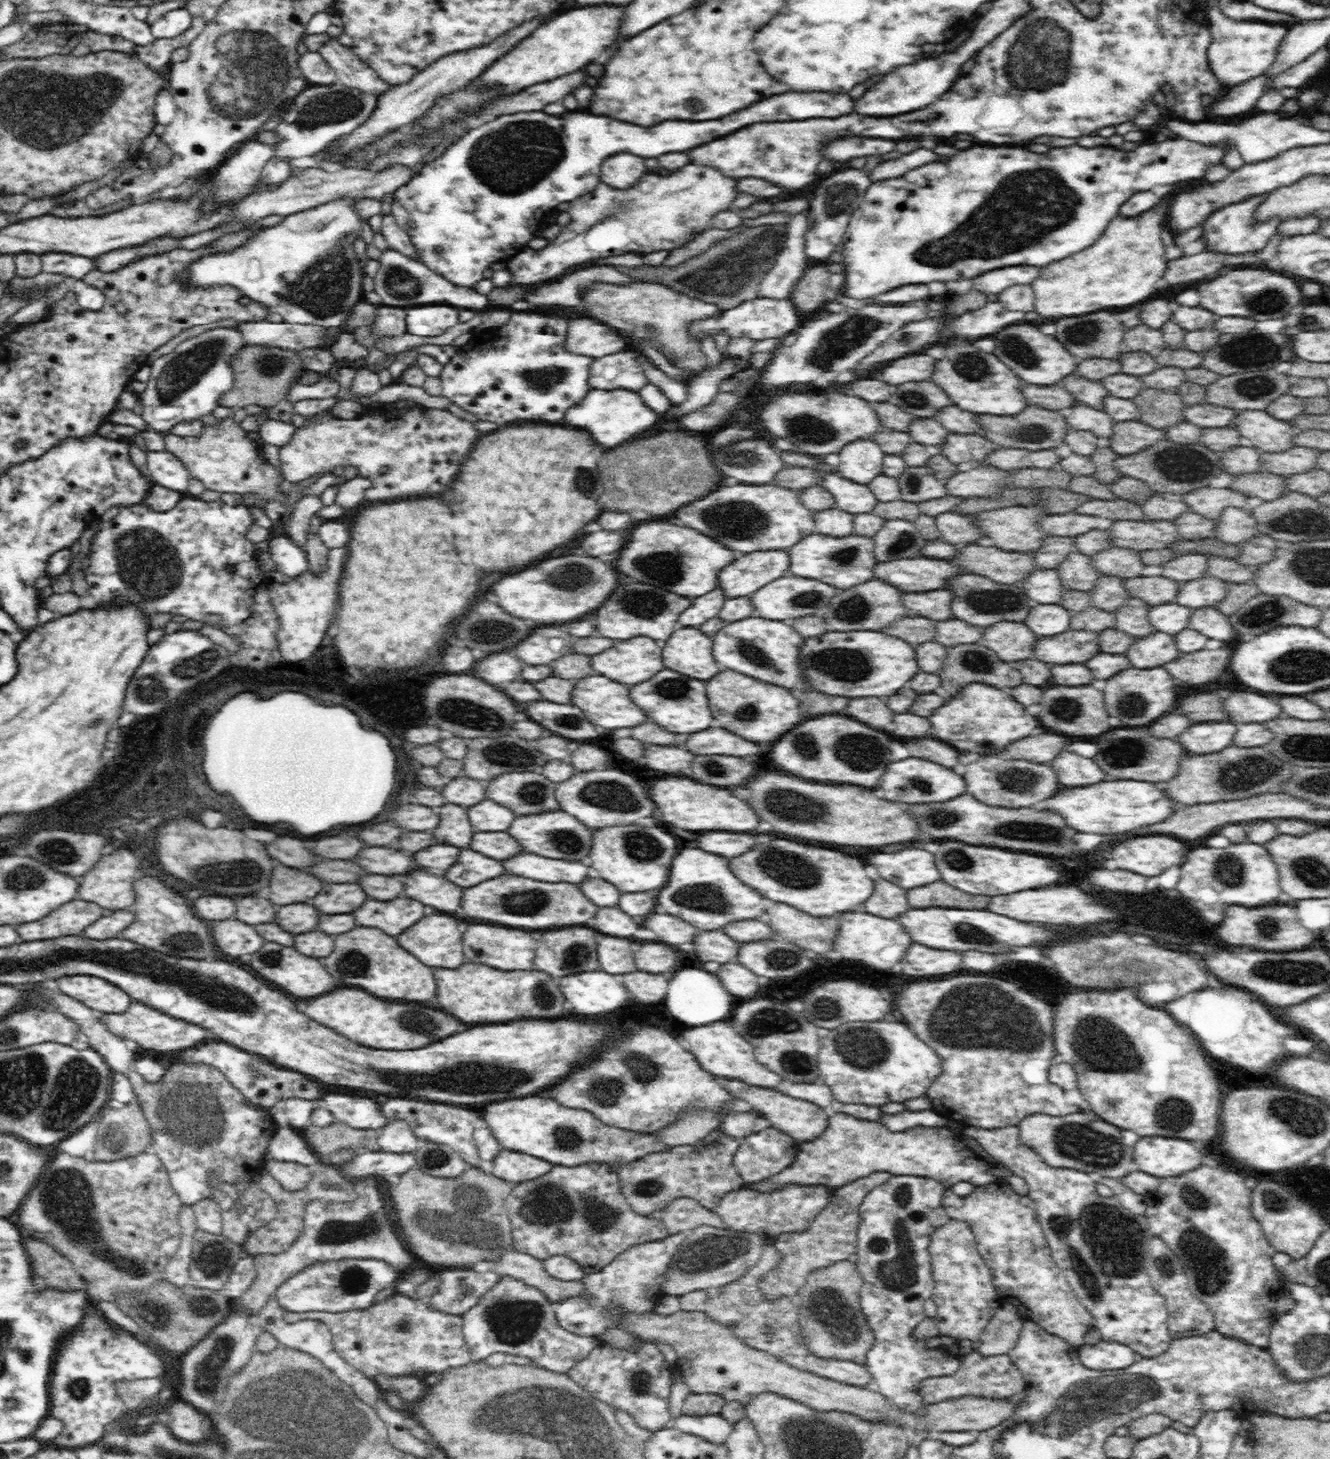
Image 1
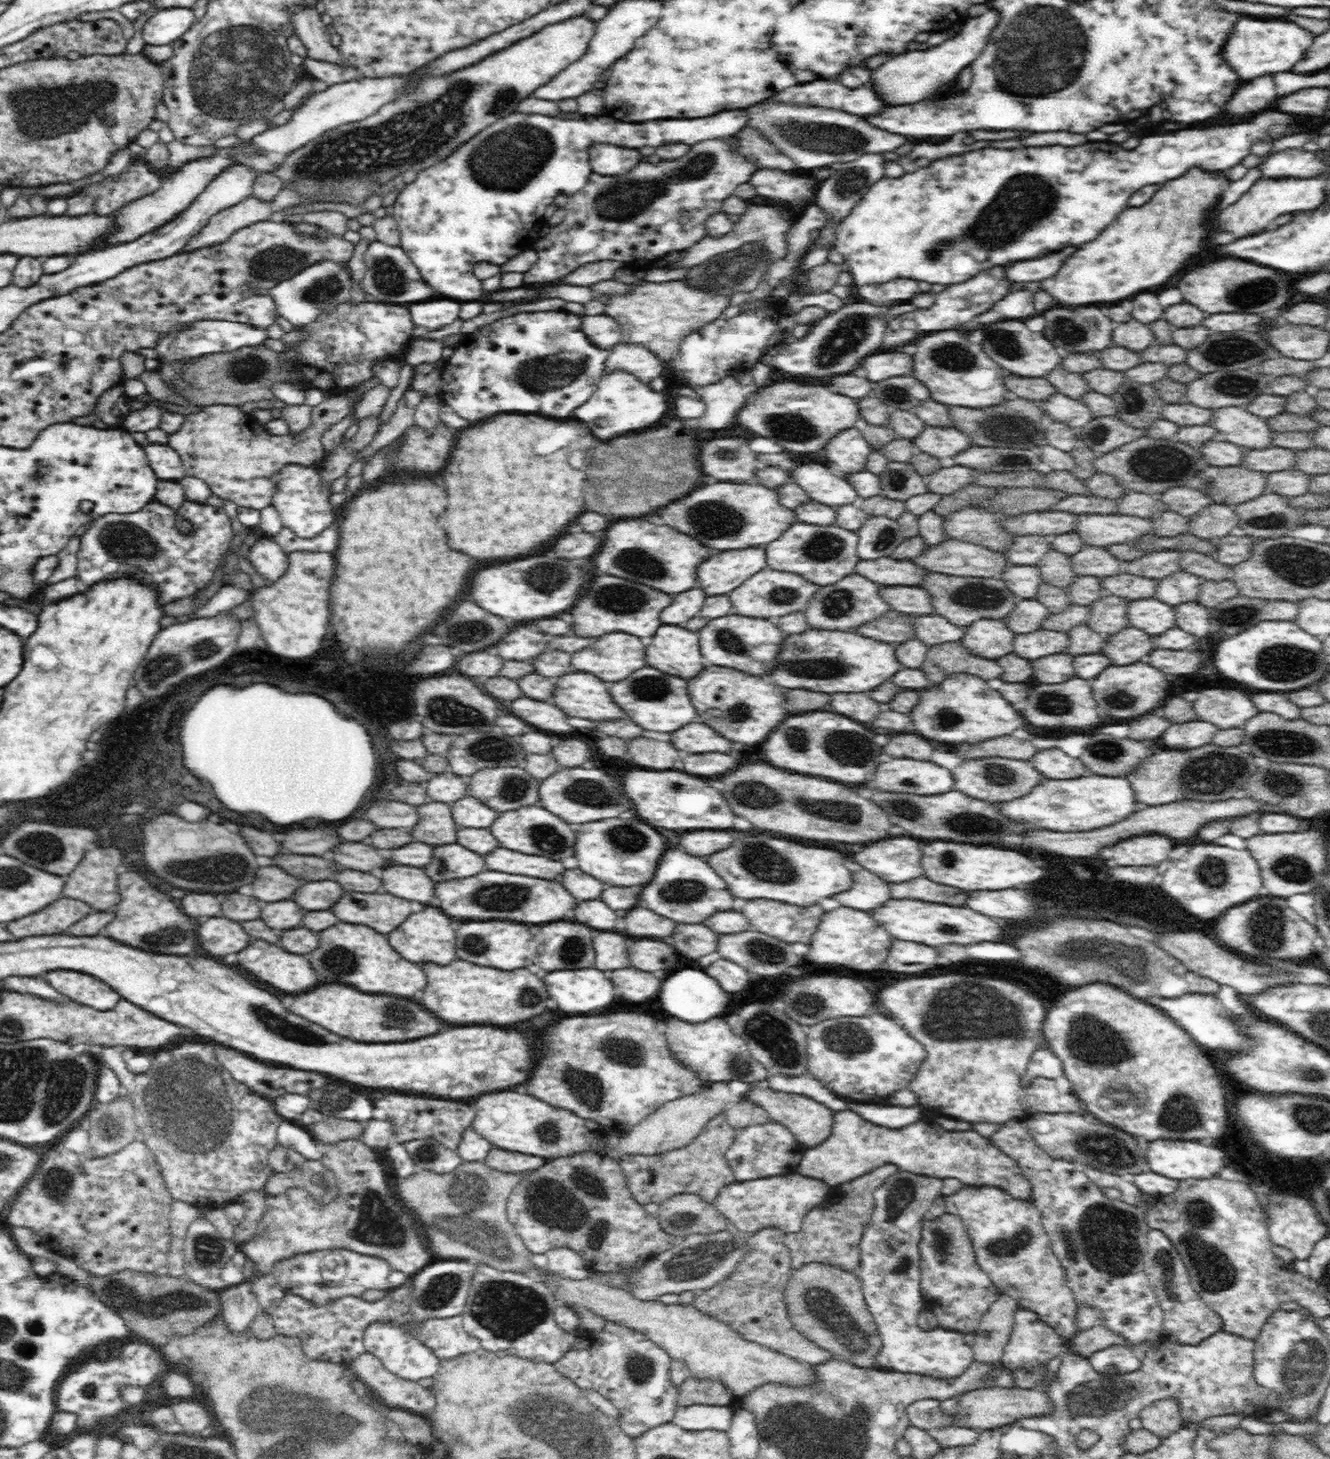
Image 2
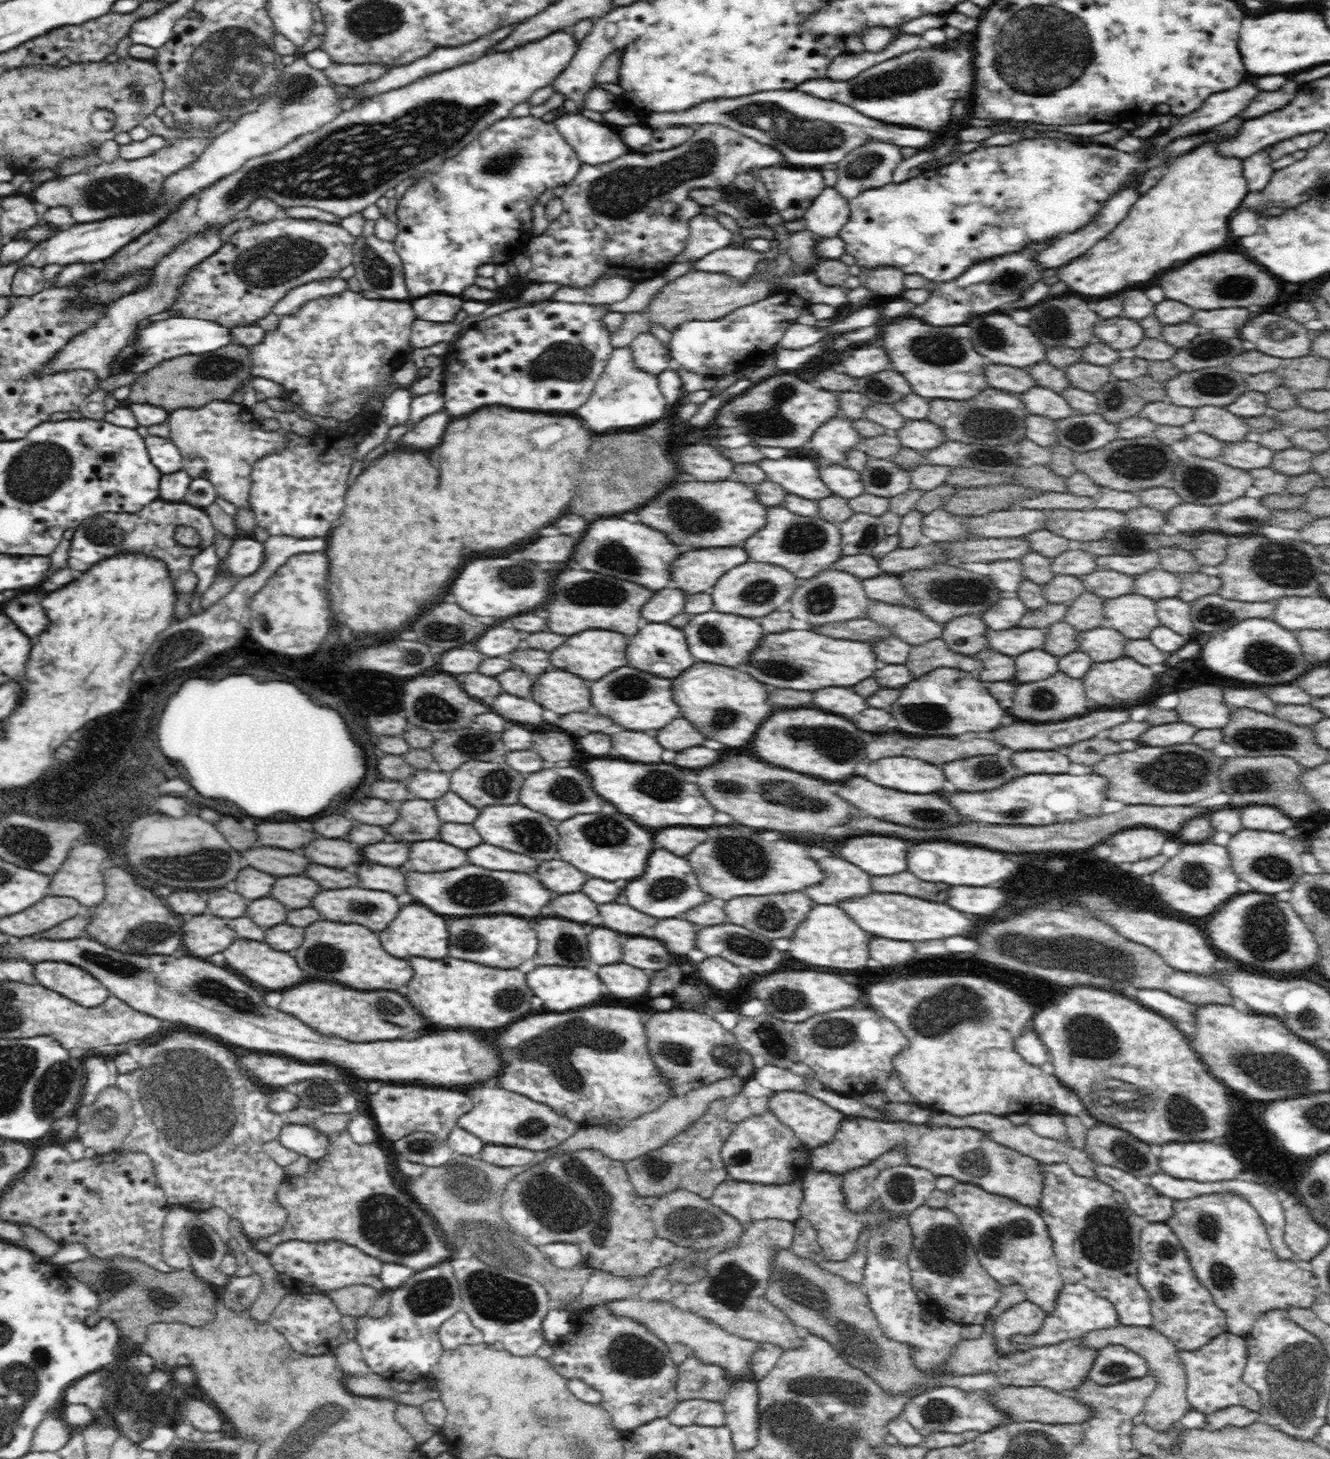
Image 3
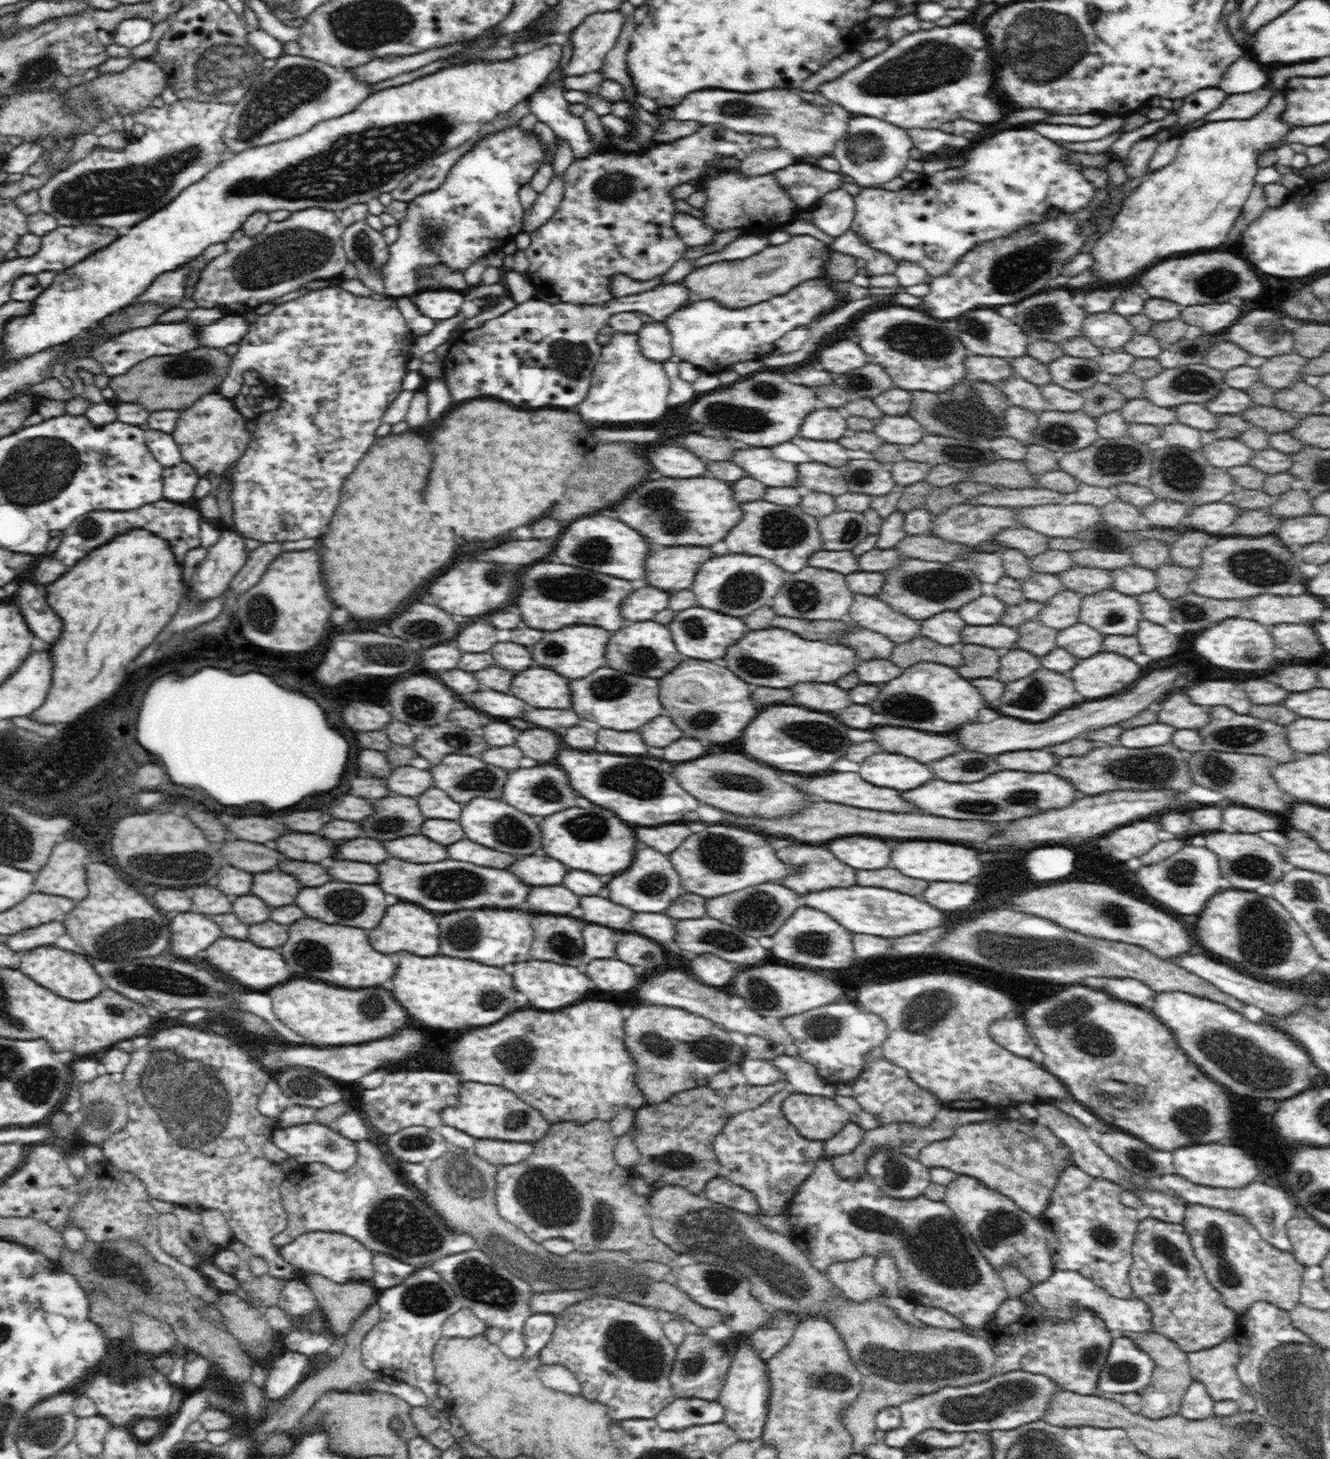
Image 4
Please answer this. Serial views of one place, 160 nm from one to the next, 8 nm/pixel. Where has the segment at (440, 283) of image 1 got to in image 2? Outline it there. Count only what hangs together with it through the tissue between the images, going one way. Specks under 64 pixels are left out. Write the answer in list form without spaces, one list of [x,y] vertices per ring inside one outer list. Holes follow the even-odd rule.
[[[378,240],[370,242],[364,254],[364,261],[366,261],[366,274],[358,283],[364,292],[375,296],[378,302],[408,304],[408,302],[424,302],[442,296],[440,292],[434,290],[434,286],[426,284],[420,270],[412,264],[408,254],[398,246],[388,246]]]

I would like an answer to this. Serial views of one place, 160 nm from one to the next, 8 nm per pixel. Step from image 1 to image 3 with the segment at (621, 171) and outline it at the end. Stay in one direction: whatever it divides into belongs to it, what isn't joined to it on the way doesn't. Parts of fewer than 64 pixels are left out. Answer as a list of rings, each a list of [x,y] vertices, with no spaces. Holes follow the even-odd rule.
[[[582,114],[567,115],[554,121],[583,164],[600,166],[618,160],[628,152],[618,134],[586,120]]]

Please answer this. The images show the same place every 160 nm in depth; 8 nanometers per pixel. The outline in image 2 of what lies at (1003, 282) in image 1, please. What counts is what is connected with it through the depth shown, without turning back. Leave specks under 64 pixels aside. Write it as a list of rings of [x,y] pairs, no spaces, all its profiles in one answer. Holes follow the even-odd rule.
[[[1064,248],[1059,254],[1049,255],[1045,258],[1011,263],[1004,270],[1004,280],[1024,284],[1024,282],[1038,282],[1048,276],[1054,276],[1056,268],[1060,268],[1060,260],[1064,260],[1066,254],[1070,256],[1070,252],[1072,252],[1072,248]]]

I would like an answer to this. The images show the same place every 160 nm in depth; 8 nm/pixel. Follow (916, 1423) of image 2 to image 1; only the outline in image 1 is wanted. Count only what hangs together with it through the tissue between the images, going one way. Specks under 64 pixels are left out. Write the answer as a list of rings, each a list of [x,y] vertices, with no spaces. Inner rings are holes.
[[[891,1175],[886,1184],[876,1186],[862,1199],[858,1212],[857,1251],[854,1262],[864,1284],[860,1290],[861,1312],[865,1322],[873,1332],[873,1342],[868,1352],[864,1354],[864,1364],[874,1377],[873,1390],[888,1397],[902,1410],[917,1412],[926,1407],[925,1400],[920,1395],[920,1386],[928,1378],[950,1376],[958,1370],[963,1356],[958,1347],[958,1341],[944,1336],[918,1339],[912,1335],[914,1328],[926,1318],[924,1304],[932,1299],[936,1281],[932,1277],[932,1255],[928,1248],[931,1246],[934,1230],[942,1227],[942,1218],[936,1216],[943,1206],[942,1197],[945,1191],[937,1180],[921,1176]]]

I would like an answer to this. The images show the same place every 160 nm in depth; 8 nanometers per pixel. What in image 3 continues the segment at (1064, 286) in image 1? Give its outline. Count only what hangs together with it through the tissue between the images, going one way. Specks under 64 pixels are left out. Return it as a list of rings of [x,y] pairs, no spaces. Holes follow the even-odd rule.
[[[1204,144],[1196,148],[1198,152],[1192,152],[1190,156],[1178,156],[1184,160],[1174,160],[1165,170],[1164,178],[1159,180],[1160,184],[1148,190],[1146,194],[1140,195],[1131,206],[1128,214],[1116,225],[1116,228],[1100,240],[1094,248],[1090,248],[1080,258],[1072,260],[1068,266],[1060,268],[1056,272],[1056,278],[1068,288],[1069,294],[1080,294],[1088,296],[1089,300],[1110,298],[1119,296],[1124,290],[1142,286],[1158,278],[1170,268],[1176,268],[1188,260],[1198,258],[1198,254],[1212,252],[1208,248],[1218,248],[1224,244],[1228,234],[1228,216],[1234,212],[1244,195],[1248,192],[1247,184],[1242,176],[1242,165],[1240,158],[1223,158],[1218,156],[1215,148]]]

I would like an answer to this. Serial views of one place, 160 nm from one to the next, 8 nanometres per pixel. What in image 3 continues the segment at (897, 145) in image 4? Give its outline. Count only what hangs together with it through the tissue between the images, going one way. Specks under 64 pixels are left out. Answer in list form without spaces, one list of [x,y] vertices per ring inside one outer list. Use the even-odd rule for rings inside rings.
[[[866,144],[854,150],[836,166],[838,174],[834,190],[846,201],[854,200],[865,190],[878,188],[892,182],[892,171],[902,160],[896,146]]]

